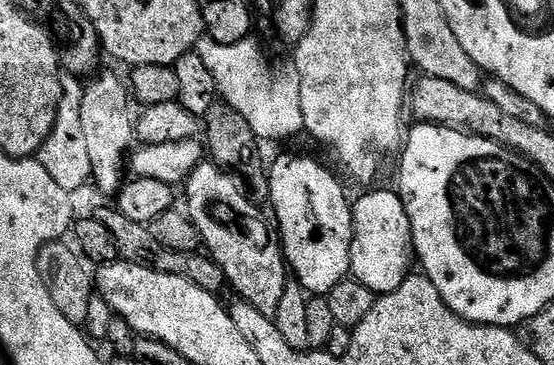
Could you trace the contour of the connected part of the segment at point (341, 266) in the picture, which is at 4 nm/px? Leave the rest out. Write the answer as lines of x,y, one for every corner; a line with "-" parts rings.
282,154
269,167
270,200
278,217
276,230
289,273
310,296
325,296
350,274
350,245
354,235
351,199
338,178
314,158

